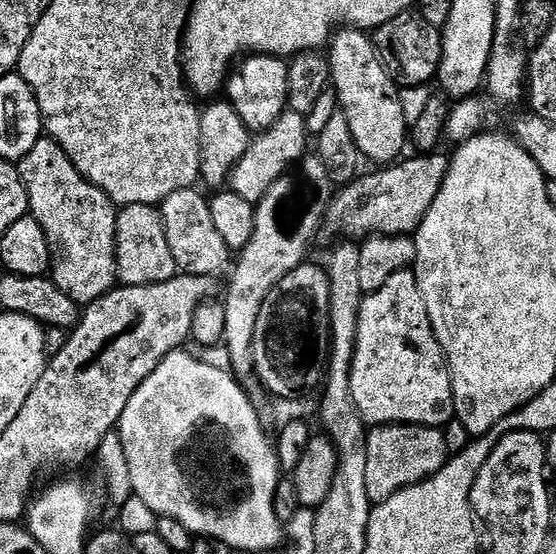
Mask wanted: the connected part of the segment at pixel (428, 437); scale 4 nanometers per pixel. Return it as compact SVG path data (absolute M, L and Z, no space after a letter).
M377 425L369 428L366 443L366 495L370 495L374 503L390 499L390 495L414 483L422 483L442 471L449 456L443 428L435 429L429 425Z

